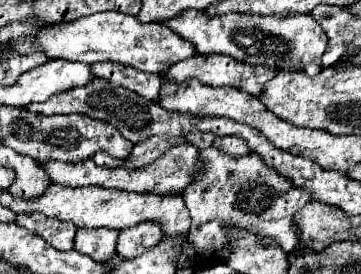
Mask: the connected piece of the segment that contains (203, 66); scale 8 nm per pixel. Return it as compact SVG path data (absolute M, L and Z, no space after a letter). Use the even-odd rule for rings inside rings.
M197 54L195 58L187 58L187 62L177 62L163 76L169 82L175 82L175 84L199 80L201 84L207 84L207 86L233 86L233 88L237 88L241 92L257 96L263 90L263 84L267 80L271 80L275 76L275 72L277 70L263 68L263 66L247 66L243 62L235 62L233 58L223 58L219 54L213 54L213 56L201 56L201 54Z

